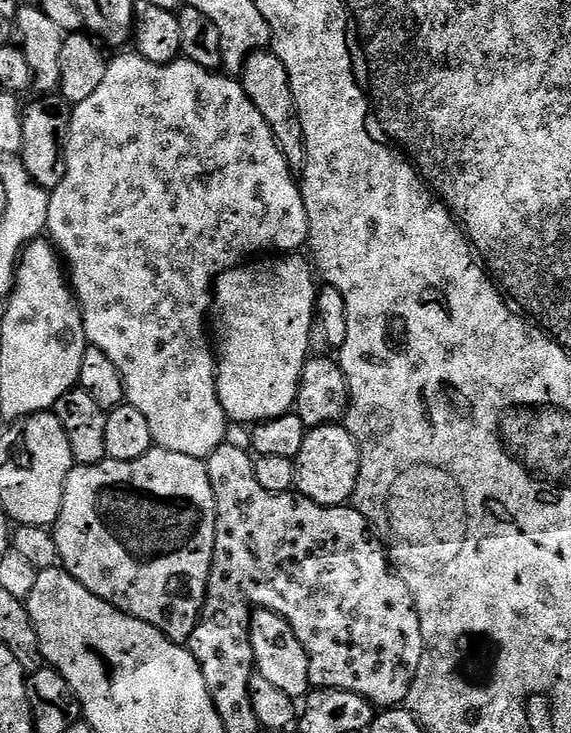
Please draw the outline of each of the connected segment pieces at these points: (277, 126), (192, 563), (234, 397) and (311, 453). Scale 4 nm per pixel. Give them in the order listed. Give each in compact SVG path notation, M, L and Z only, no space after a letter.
M271 50L250 53L245 59L242 83L258 114L266 118L266 126L270 126L274 142L278 142L278 150L282 150L286 162L294 170L303 169L306 162L306 138L302 134L302 122L298 118L294 90L290 90L290 74L286 74L282 58L278 58Z
M153 446L145 456L134 462L118 462L106 458L100 464L74 466L66 478L66 486L62 494L62 510L54 525L54 535L60 555L60 564L64 571L78 582L82 582L82 586L86 586L86 590L90 590L90 594L102 598L118 611L125 612L128 616L133 616L154 626L175 644L187 645L188 640L194 634L196 623L200 621L200 611L204 609L204 599L208 593L208 579L214 558L214 538L216 537L214 490L210 486L208 465L204 460L190 458L190 454L174 454L165 448Z
M276 254L271 258L256 258L226 270L216 279L210 328L215 339L216 336L220 339L220 348L218 344L216 352L216 385L222 410L229 421L255 426L263 420L287 416L293 411L304 362L310 356L307 339L310 338L310 326L316 314L318 291L313 265L302 257L300 254Z
M343 423L309 428L302 450L294 458L296 466L295 491L327 508L339 508L351 501L358 486L360 447Z

